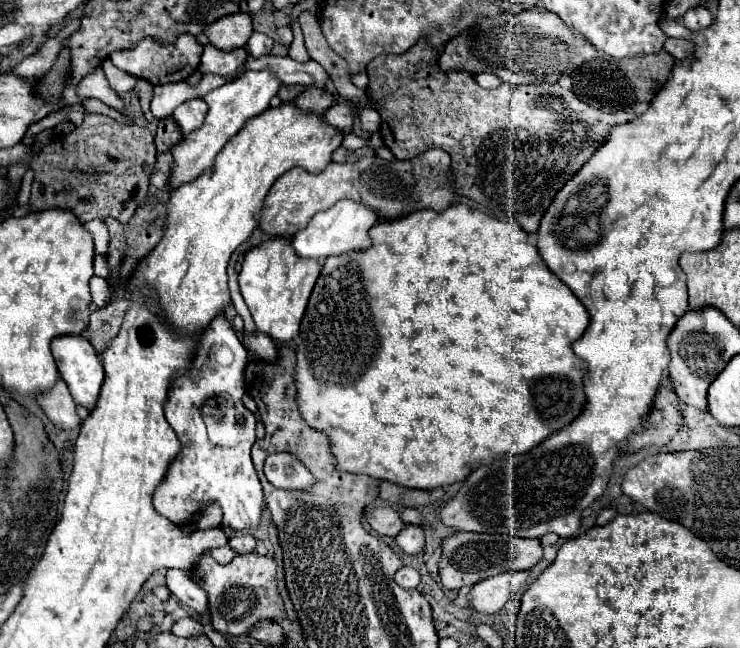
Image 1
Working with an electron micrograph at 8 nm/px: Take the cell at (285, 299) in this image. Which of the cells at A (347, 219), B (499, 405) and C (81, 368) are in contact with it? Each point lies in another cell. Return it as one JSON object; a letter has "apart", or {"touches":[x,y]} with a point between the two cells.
{"A":{"touches":[302,256]},"B":{"touches":[308,300]},"C":"apart"}

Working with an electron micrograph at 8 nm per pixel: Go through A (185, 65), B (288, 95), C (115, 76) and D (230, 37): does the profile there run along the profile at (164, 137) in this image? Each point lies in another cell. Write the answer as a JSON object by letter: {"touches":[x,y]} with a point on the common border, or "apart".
{"A":"apart","B":"apart","C":"apart","D":"apart"}

